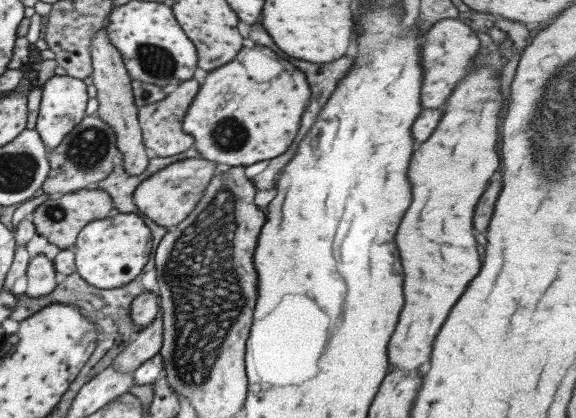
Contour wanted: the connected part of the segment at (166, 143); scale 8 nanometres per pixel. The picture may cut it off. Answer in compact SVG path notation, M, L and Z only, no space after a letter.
M192 78L169 89L163 100L138 108L138 121L141 127L143 144L152 156L175 156L175 154L185 152L185 150L194 146L194 138L183 132L182 120L189 105L194 102L198 93L197 90L199 90L199 82Z

